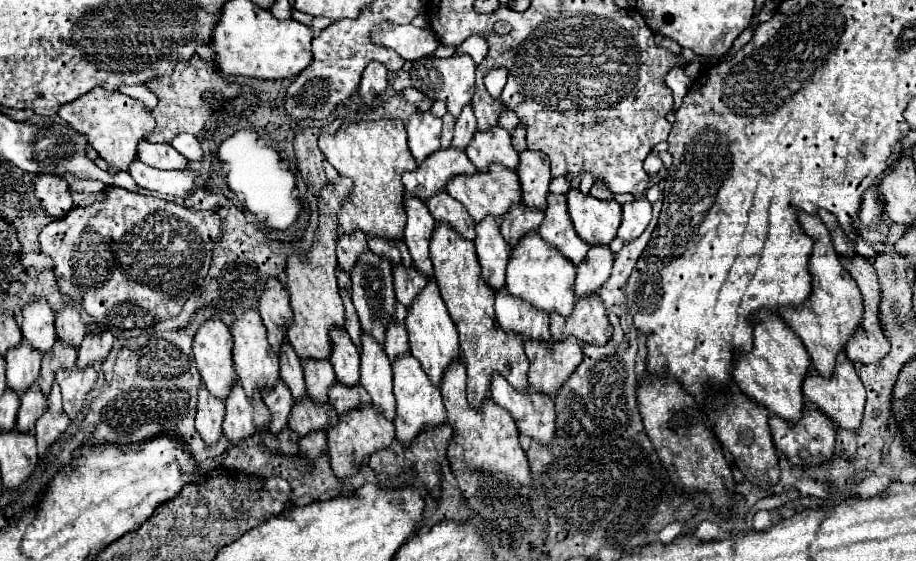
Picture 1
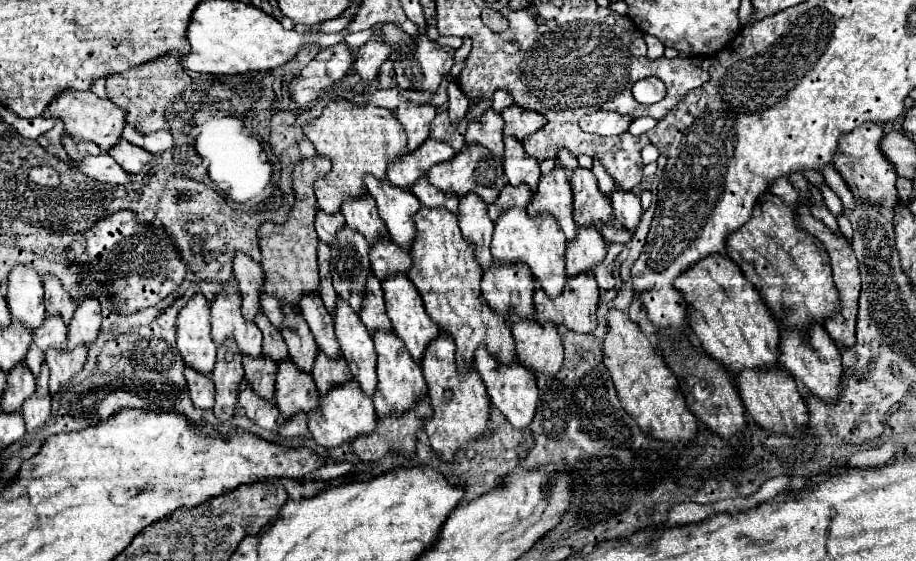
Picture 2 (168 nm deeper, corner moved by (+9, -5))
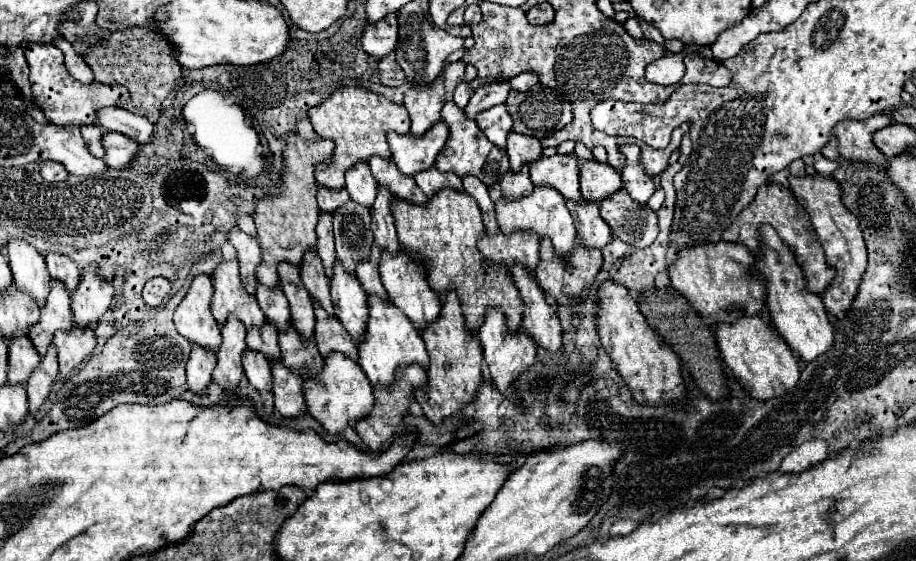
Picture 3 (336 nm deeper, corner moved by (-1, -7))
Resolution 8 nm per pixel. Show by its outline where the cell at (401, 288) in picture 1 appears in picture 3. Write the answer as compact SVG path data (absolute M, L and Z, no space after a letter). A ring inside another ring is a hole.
M379 187L379 195L375 197L375 203L371 205L371 229L381 249L395 253L399 251L399 239L397 239L395 219L391 215L389 201L391 201L391 193L387 191L387 187Z

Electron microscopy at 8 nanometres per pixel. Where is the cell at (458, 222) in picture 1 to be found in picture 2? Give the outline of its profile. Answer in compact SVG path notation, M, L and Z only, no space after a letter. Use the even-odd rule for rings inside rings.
M421 177L421 181L417 181L417 185L413 185L411 191L417 195L417 199L421 201L423 207L429 207L429 209L445 207L445 209L449 209L451 213L457 215L459 197L453 197L453 193L441 193L437 187L433 187L429 183L427 177Z

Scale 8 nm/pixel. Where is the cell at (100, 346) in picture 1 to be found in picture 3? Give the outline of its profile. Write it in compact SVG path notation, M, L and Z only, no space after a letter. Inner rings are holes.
M91 263L87 269L83 269L81 281L77 289L71 293L73 319L81 327L97 323L97 319L107 311L113 297L111 283L101 279L97 275L97 269L97 263Z

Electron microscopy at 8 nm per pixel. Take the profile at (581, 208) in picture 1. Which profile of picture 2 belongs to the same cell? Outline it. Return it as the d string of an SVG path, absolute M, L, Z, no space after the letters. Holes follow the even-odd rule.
M577 167L569 183L573 189L573 221L577 227L595 227L615 221L611 201L597 189L593 171Z

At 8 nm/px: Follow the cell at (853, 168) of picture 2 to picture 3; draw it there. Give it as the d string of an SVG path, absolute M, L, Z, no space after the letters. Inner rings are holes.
M885 113L863 121L839 121L833 135L841 157L847 161L885 161L885 155L873 143L873 131L887 127L889 123L891 119Z

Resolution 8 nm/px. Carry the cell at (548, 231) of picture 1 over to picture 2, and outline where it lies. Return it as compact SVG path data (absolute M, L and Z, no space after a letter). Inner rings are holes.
M557 167L549 175L541 177L533 201L527 207L527 213L531 217L539 215L553 217L561 227L561 231L565 233L567 241L573 241L573 237L577 235L577 227L573 223L571 211L573 211L573 195L567 181L567 173L565 169Z

